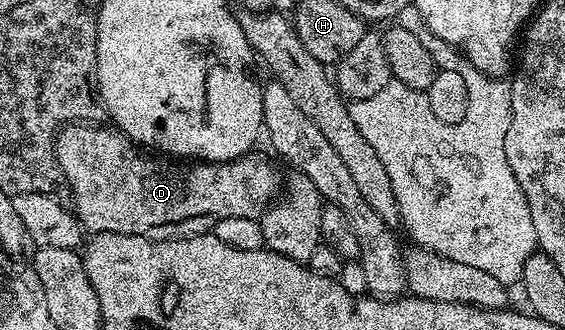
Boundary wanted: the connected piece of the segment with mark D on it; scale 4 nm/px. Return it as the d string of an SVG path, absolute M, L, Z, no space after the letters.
M73 122L61 128L56 134L56 161L60 167L63 183L66 185L66 188L68 184L69 190L72 191L73 205L71 204L71 207L74 209L74 215L81 225L87 231L89 228L89 233L99 234L101 232L109 232L110 234L130 234L131 236L141 236L147 240L174 240L178 236L198 236L207 233L218 222L222 222L222 218L250 218L251 220L255 220L263 216L268 205L277 199L278 193L281 191L281 177L276 177L276 172L272 169L271 162L266 157L259 156L259 151L253 150L247 156L240 156L237 160L222 162L221 164L173 162L168 158L157 158L155 155L145 154L137 145L132 143L129 136L125 136L123 132L115 127L100 127L104 126L97 126L92 122Z

